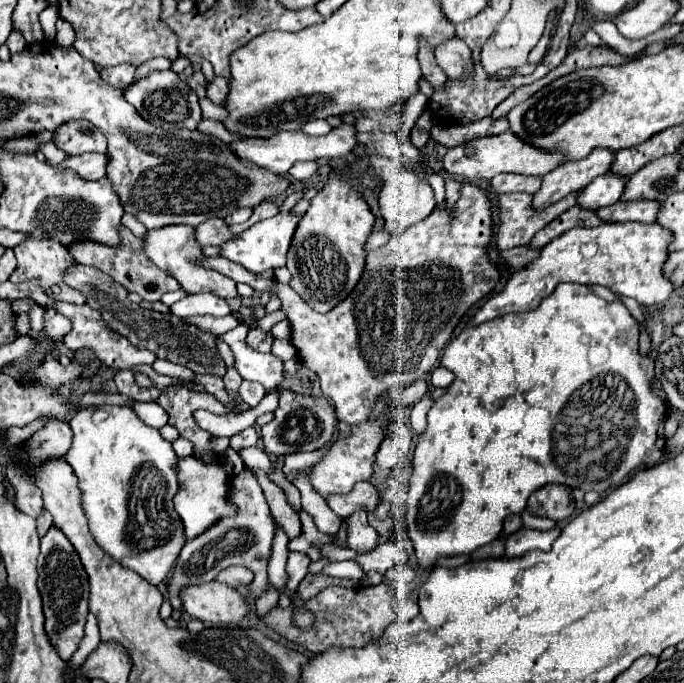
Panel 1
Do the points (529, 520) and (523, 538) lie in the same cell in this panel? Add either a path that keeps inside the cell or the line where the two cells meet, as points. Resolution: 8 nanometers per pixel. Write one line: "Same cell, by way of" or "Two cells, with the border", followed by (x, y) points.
Two cells, with the border (523, 527), (537, 530), (550, 530), (556, 528), (559, 524)

